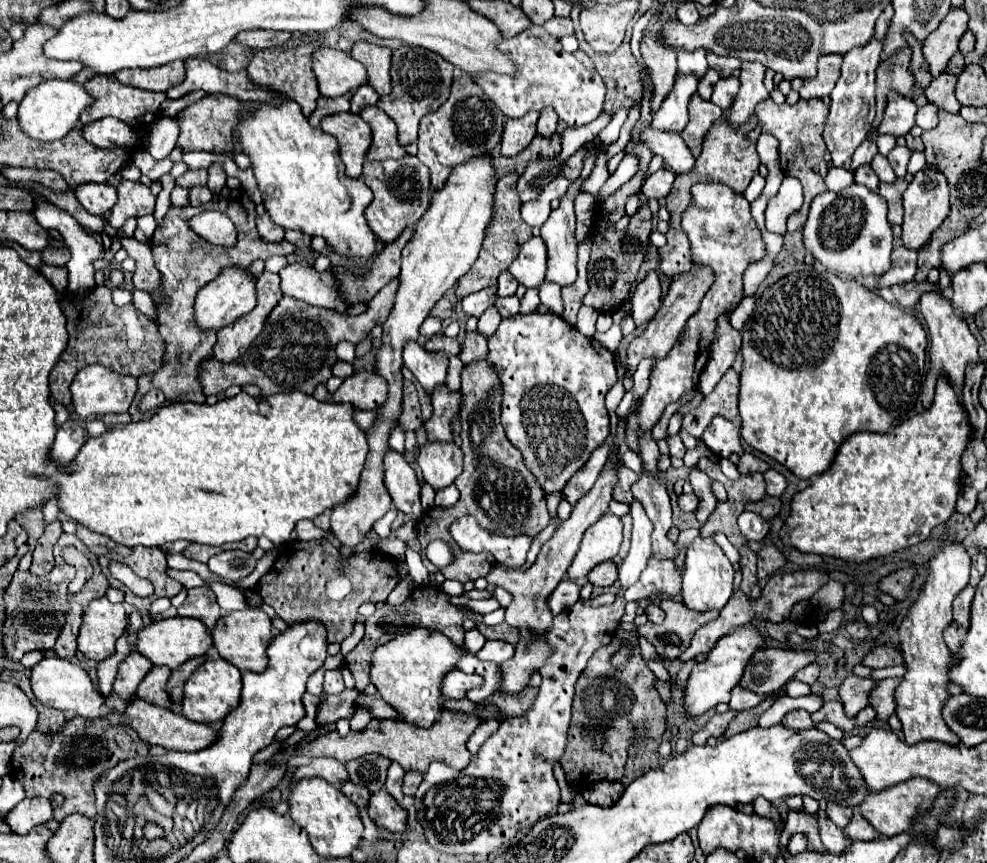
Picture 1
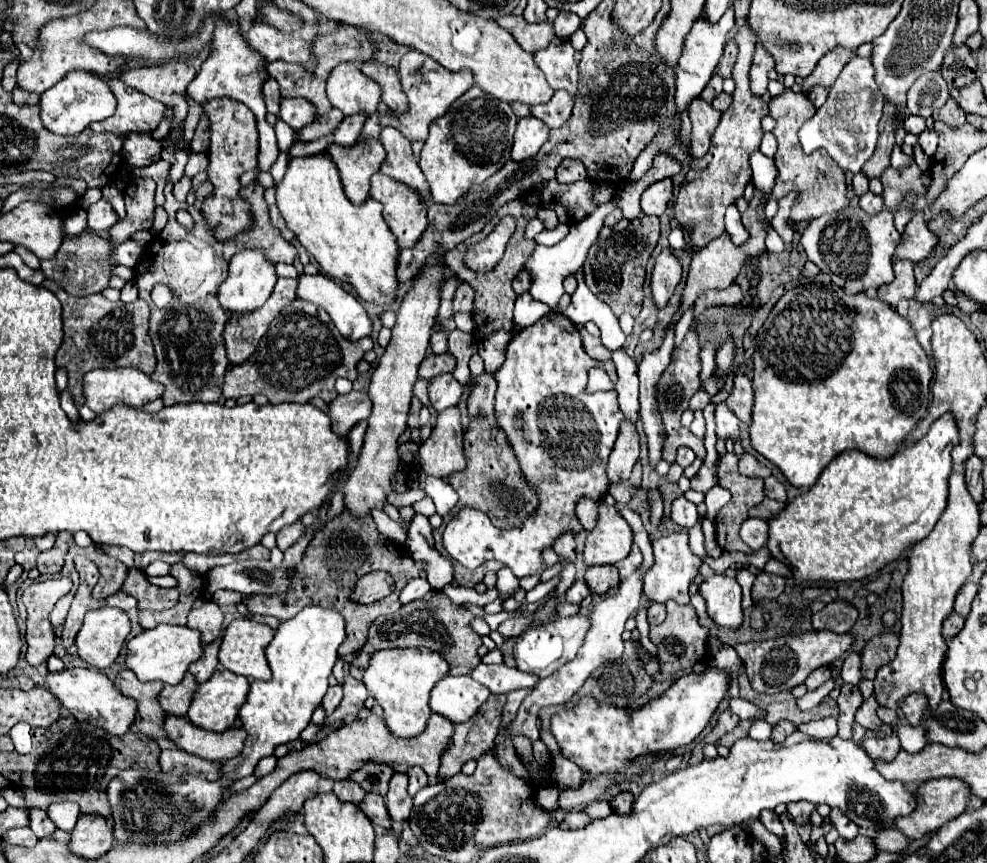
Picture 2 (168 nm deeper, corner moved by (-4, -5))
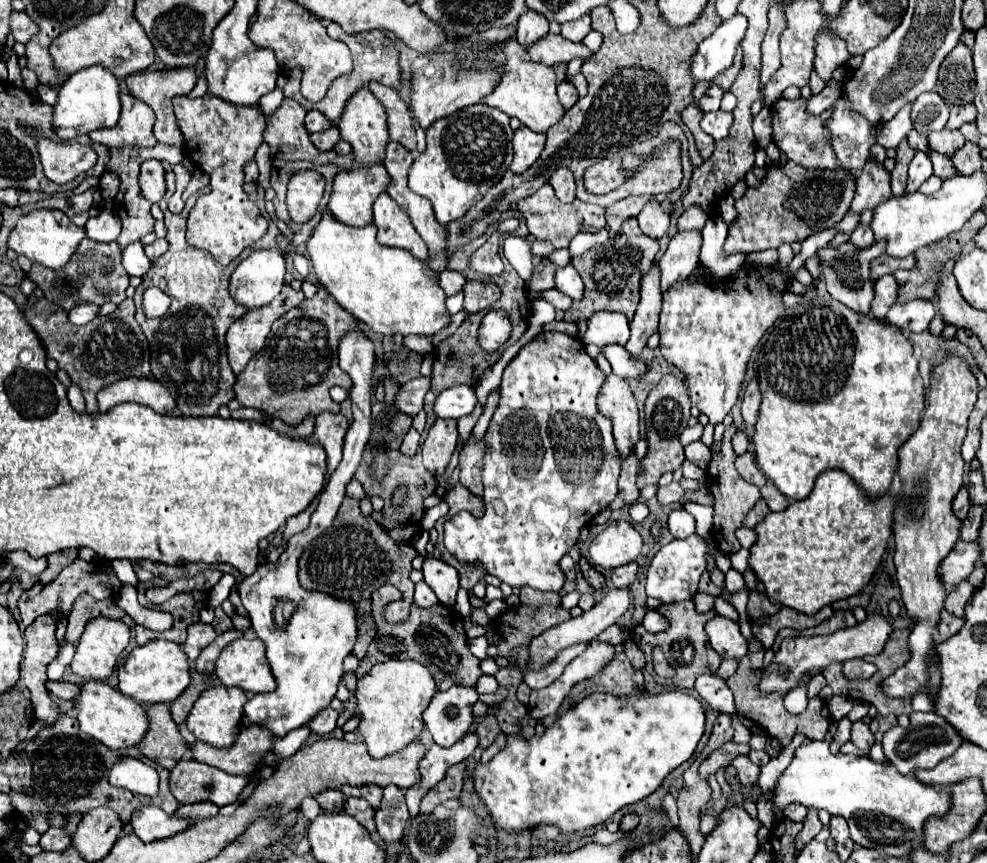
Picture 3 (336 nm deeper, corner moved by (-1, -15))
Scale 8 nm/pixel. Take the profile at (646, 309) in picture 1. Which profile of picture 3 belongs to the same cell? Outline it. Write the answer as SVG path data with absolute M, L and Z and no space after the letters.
M699 230L677 232L671 238L669 248L665 250L665 254L659 260L663 292L667 292L673 284L683 282L695 270L695 266L699 264L699 260L697 260L699 248L701 248L701 232Z

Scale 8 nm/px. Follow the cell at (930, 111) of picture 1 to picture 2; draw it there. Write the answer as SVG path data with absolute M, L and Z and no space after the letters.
M922 132L920 138L918 138L924 154L928 158L932 158L936 154L936 146L938 146L938 138L936 138L936 132Z

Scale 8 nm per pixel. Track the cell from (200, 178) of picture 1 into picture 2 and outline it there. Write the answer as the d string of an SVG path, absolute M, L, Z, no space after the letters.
M190 152L190 160L186 164L186 176L192 178L192 176L196 176L198 172L202 172L206 168L208 168L206 154L202 154L202 152Z

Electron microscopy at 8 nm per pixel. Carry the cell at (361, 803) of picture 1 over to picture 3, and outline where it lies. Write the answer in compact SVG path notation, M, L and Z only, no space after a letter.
M327 790L327 792L321 792L315 800L319 802L321 810L325 810L325 812L341 812L345 794L341 794L339 790Z

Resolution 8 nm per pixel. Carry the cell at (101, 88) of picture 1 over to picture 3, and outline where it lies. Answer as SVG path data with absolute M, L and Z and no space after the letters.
M121 94L121 118L117 126L99 132L89 132L89 138L109 148L121 148L125 144L155 146L157 140L153 136L153 124L155 114L145 102L133 98L131 94Z

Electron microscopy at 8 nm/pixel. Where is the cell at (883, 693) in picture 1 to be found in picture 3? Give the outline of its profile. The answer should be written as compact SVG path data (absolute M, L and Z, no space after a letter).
M859 720L859 722L855 722L853 728L851 728L851 742L853 742L859 750L863 750L863 752L867 754L869 748L873 746L873 742L875 742L875 736L873 736L873 732L869 730L869 726Z

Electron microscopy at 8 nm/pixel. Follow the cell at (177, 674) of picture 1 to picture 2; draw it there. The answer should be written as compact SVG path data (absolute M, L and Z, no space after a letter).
M222 634L214 642L210 642L210 644L204 646L204 652L202 652L200 660L192 662L190 672L194 674L194 678L196 678L198 684L206 682L214 674L214 670L218 666L218 648L220 648L220 642L222 642Z

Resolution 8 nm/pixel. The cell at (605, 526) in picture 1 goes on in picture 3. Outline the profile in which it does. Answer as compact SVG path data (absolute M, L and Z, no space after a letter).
M625 520L609 522L607 528L589 542L589 560L605 570L633 562L641 552L639 532Z

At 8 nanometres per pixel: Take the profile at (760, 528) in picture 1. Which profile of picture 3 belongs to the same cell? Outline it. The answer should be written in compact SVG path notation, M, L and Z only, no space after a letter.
M739 528L737 530L737 540L741 542L743 548L749 550L757 542L757 532L755 530L749 530L749 528Z

